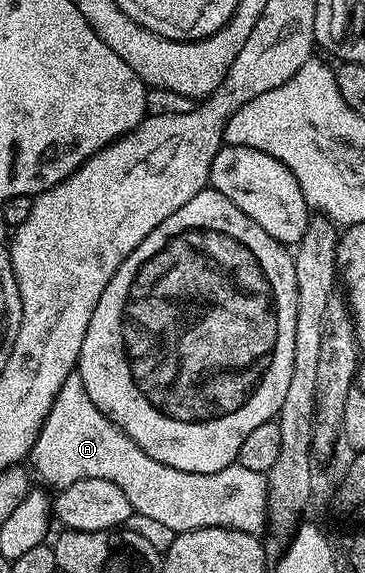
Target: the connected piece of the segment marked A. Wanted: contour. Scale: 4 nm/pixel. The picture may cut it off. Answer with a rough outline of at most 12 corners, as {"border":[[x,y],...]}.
{"border":[[64,380],[30,449],[61,488],[112,480],[183,534],[268,526],[266,474],[180,472]]}

